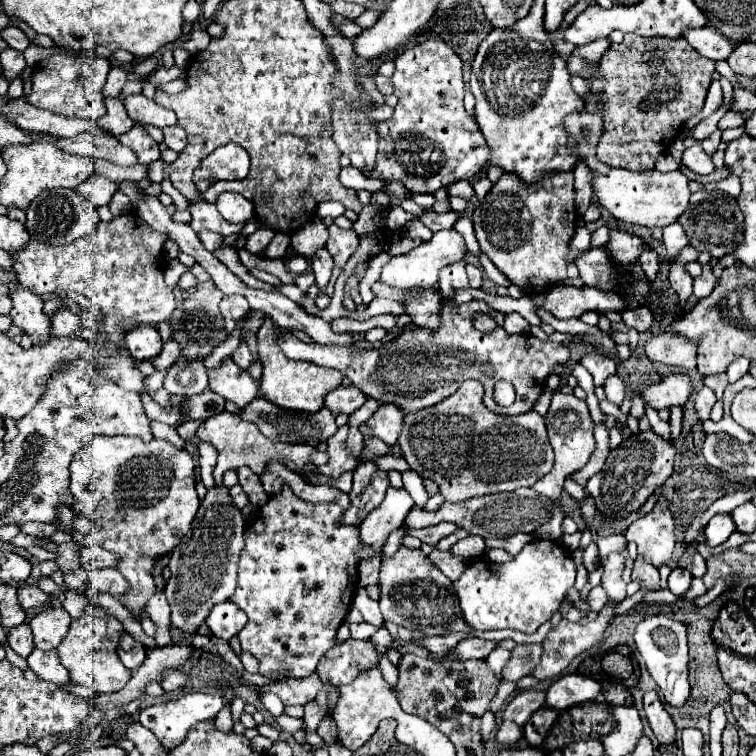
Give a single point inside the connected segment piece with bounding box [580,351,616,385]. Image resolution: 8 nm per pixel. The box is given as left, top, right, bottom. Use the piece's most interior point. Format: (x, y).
(600, 366)

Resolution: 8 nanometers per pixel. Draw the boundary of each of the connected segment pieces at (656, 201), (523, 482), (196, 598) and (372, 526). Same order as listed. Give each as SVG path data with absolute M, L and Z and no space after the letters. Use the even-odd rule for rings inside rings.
M582 111L566 119L566 125L570 131L570 145L578 145L578 157L584 157L590 169L596 173L594 191L600 197L600 205L606 207L616 219L644 225L644 227L666 227L674 223L688 209L692 191L690 191L690 179L684 173L650 171L642 175L642 173L630 173L626 169L612 169L596 159L596 153L594 153L596 143L590 143L590 139L582 139L582 127L594 127L594 131L602 131L600 119L590 119L590 115Z
M464 381L462 387L444 399L442 403L428 407L426 411L406 415L406 427L402 429L398 445L402 447L402 457L422 479L430 479L438 483L438 493L450 501L466 501L472 497L514 491L518 487L532 487L538 479L542 479L554 463L554 453L546 435L544 417L536 411L528 411L516 417L510 415L494 415L482 405L482 383Z
M214 487L214 489L208 489L204 501L200 503L200 509L198 509L198 515L194 517L194 523L192 523L192 529L182 537L180 545L176 545L176 549L172 549L170 553L170 571L172 571L172 577L168 579L166 587L164 587L164 593L168 597L168 603L170 603L170 609L172 609L172 625L180 627L182 631L186 633L194 633L196 627L206 619L206 615L210 613L210 607L216 605L216 603L222 603L222 601L228 601L234 593L234 587L236 587L236 571L238 571L238 557L240 557L240 551L244 547L244 517L240 513L240 509L234 505L230 493L226 487ZM226 563L226 571L220 571L220 565Z
M388 487L384 501L374 509L362 523L360 523L360 539L362 539L362 551L358 551L360 559L366 559L372 555L368 549L370 545L376 547L378 551L382 549L386 537L402 527L406 515L414 507L414 501L406 489L396 489Z

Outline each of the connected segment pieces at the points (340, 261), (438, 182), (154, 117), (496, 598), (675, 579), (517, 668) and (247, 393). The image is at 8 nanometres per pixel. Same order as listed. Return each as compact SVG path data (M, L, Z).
M330 225L328 229L330 229L330 237L328 237L326 249L332 255L334 265L340 267L340 269L344 269L344 265L348 263L348 259L352 257L352 253L360 245L360 235L354 229L344 231L344 229L336 227L336 225Z
M424 41L416 47L406 49L402 55L394 59L396 71L392 75L394 95L398 97L398 105L394 107L394 115L380 123L380 147L376 155L376 163L366 177L374 179L396 179L402 181L412 193L434 193L440 187L450 187L460 179L474 177L490 159L490 147L482 137L478 123L464 109L464 81L462 81L462 59L456 55L452 47L444 41Z
M128 95L124 107L134 123L154 125L154 127L170 127L176 125L176 115L170 109L160 107L154 99L146 99L144 95Z
M536 539L526 543L524 549L506 563L476 561L468 563L466 571L454 581L458 591L460 607L466 623L472 623L474 629L516 629L522 633L534 633L542 623L560 609L560 603L574 587L576 565L570 551L550 539Z
M672 569L670 577L668 577L668 589L674 593L674 595L684 595L688 589L690 589L690 583L692 583L692 575L688 569Z
M518 643L512 649L512 659L508 665L502 669L502 677L506 681L518 681L538 665L538 659L542 655L542 645L540 643Z
M226 359L220 369L208 371L208 377L210 389L228 401L234 401L238 407L244 407L252 399L262 395L260 383L248 371L238 371L238 367L230 363L230 359Z

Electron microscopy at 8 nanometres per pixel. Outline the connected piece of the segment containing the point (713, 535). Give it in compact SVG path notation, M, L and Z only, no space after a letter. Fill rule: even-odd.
M718 513L718 515L714 515L708 521L708 525L704 529L704 533L706 533L706 545L708 547L722 545L734 531L736 531L736 527L734 527L732 517L724 515L724 513Z

